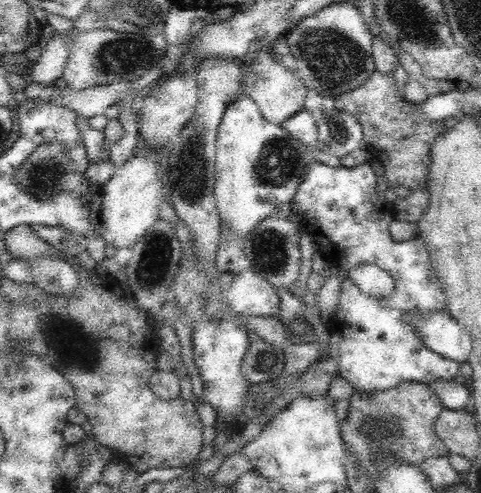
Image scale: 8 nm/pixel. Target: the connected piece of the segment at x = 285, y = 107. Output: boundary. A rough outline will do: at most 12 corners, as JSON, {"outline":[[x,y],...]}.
{"outline":[[256,51],[249,96],[282,126],[307,87],[278,57]]}

